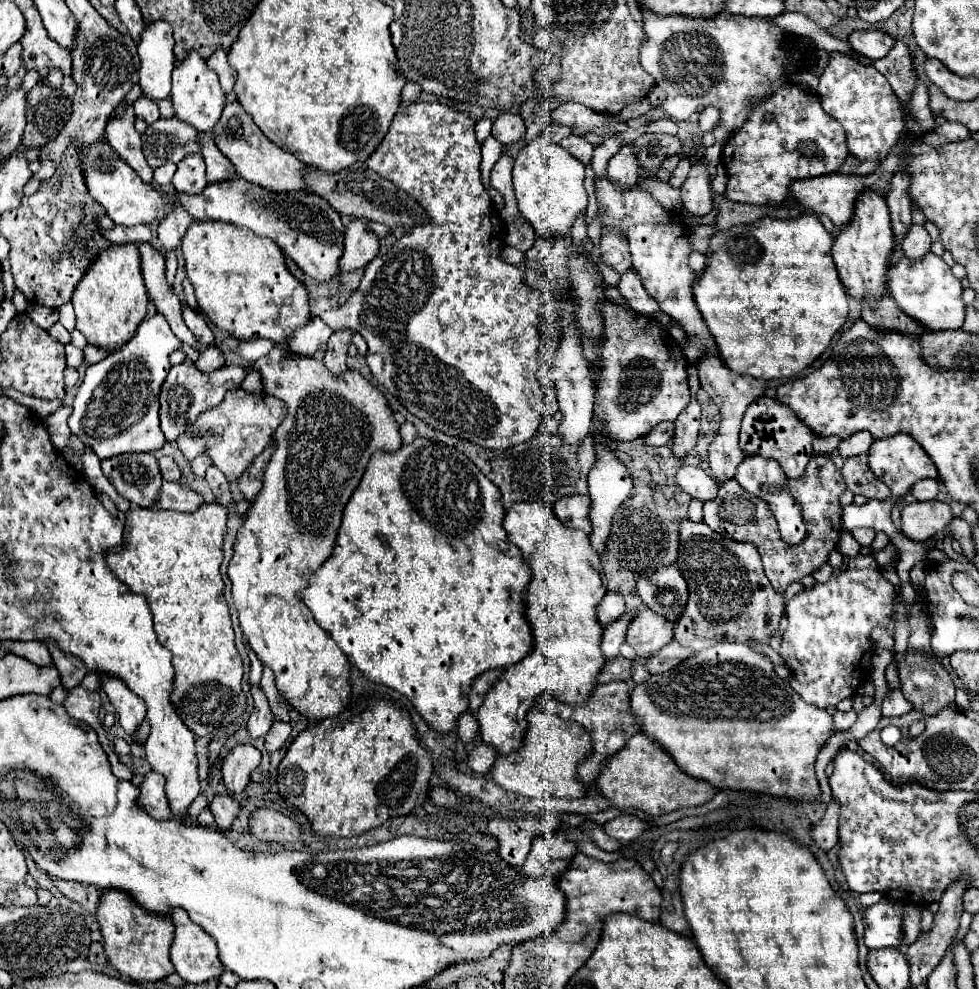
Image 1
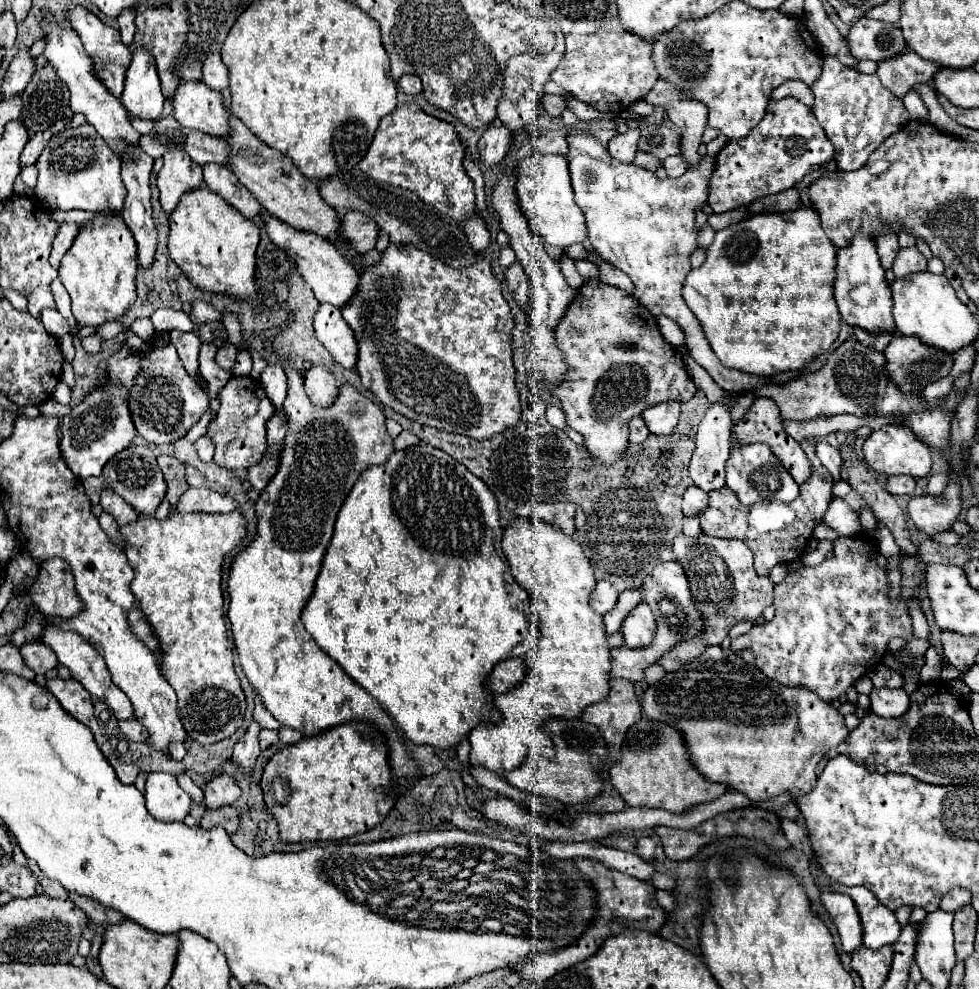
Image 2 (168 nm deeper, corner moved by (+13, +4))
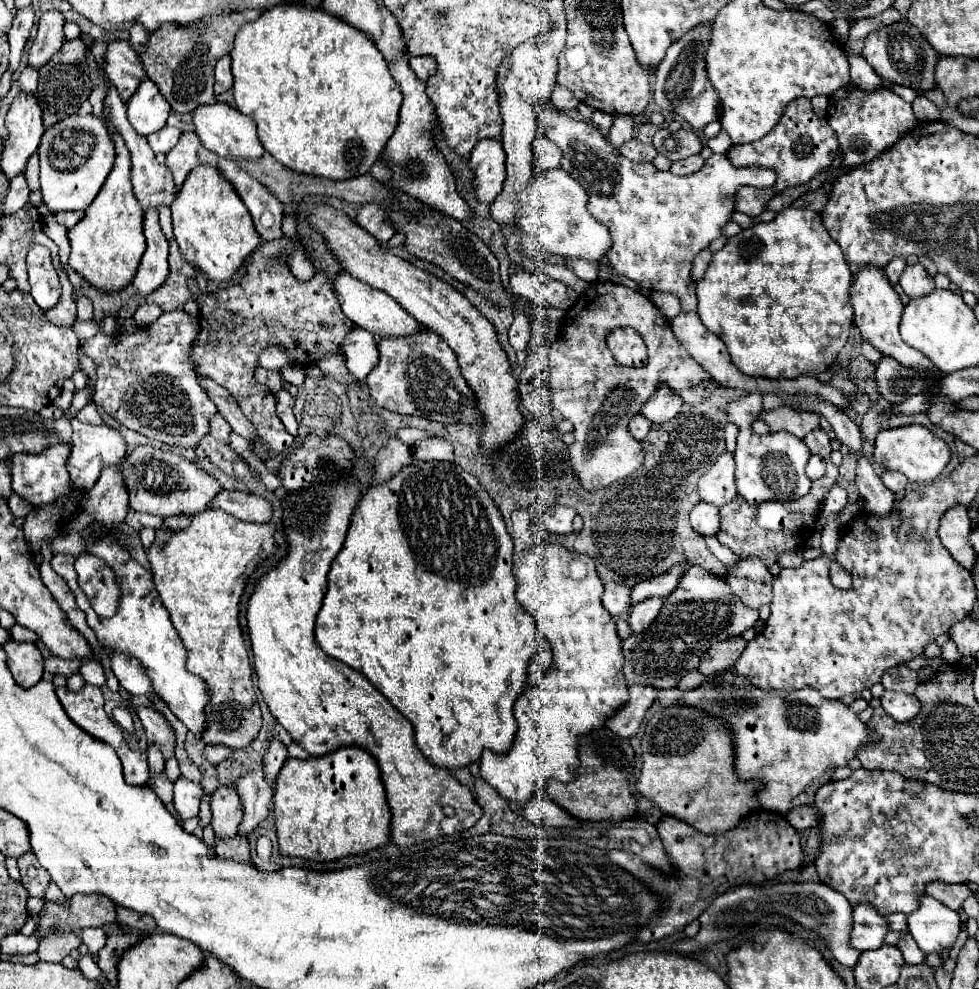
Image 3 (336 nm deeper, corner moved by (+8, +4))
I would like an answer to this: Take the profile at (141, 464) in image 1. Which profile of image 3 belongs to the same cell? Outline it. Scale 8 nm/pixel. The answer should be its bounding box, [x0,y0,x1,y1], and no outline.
[121,445,221,515]

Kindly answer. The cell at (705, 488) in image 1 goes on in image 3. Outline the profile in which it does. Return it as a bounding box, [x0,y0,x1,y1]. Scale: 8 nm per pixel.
[689,501,719,535]

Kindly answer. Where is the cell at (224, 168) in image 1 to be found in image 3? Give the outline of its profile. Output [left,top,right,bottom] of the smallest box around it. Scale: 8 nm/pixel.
[217,159,283,241]

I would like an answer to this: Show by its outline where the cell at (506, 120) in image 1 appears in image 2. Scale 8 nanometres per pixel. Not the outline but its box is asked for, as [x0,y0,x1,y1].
[478,125,512,167]

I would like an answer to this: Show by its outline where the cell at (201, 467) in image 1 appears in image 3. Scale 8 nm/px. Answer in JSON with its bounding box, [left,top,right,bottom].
[209,413,231,443]

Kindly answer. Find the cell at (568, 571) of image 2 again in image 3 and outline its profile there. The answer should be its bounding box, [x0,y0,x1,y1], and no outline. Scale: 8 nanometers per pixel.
[479,541,629,805]

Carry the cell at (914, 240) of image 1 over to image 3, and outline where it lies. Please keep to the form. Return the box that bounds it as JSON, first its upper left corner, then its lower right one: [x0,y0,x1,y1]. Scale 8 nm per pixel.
[899,263,935,297]

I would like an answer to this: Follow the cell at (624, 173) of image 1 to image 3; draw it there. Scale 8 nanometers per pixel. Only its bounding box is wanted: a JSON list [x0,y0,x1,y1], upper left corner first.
[609,115,633,149]

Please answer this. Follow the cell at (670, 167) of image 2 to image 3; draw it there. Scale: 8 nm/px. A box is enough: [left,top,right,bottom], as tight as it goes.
[671,155,703,175]

